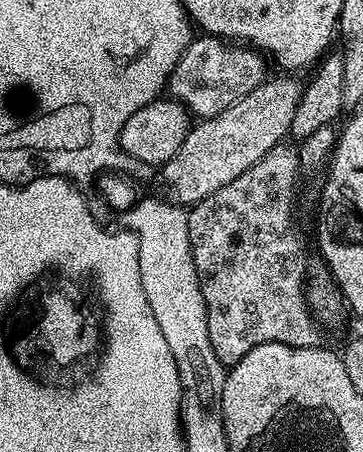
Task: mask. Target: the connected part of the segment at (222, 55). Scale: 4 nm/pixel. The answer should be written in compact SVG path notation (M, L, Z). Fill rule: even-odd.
M196 36L182 52L174 72L168 78L166 90L189 115L200 120L213 118L218 116L218 112L230 108L230 104L242 100L242 96L254 92L254 88L265 81L264 62L265 55L247 45L233 44L223 38Z

